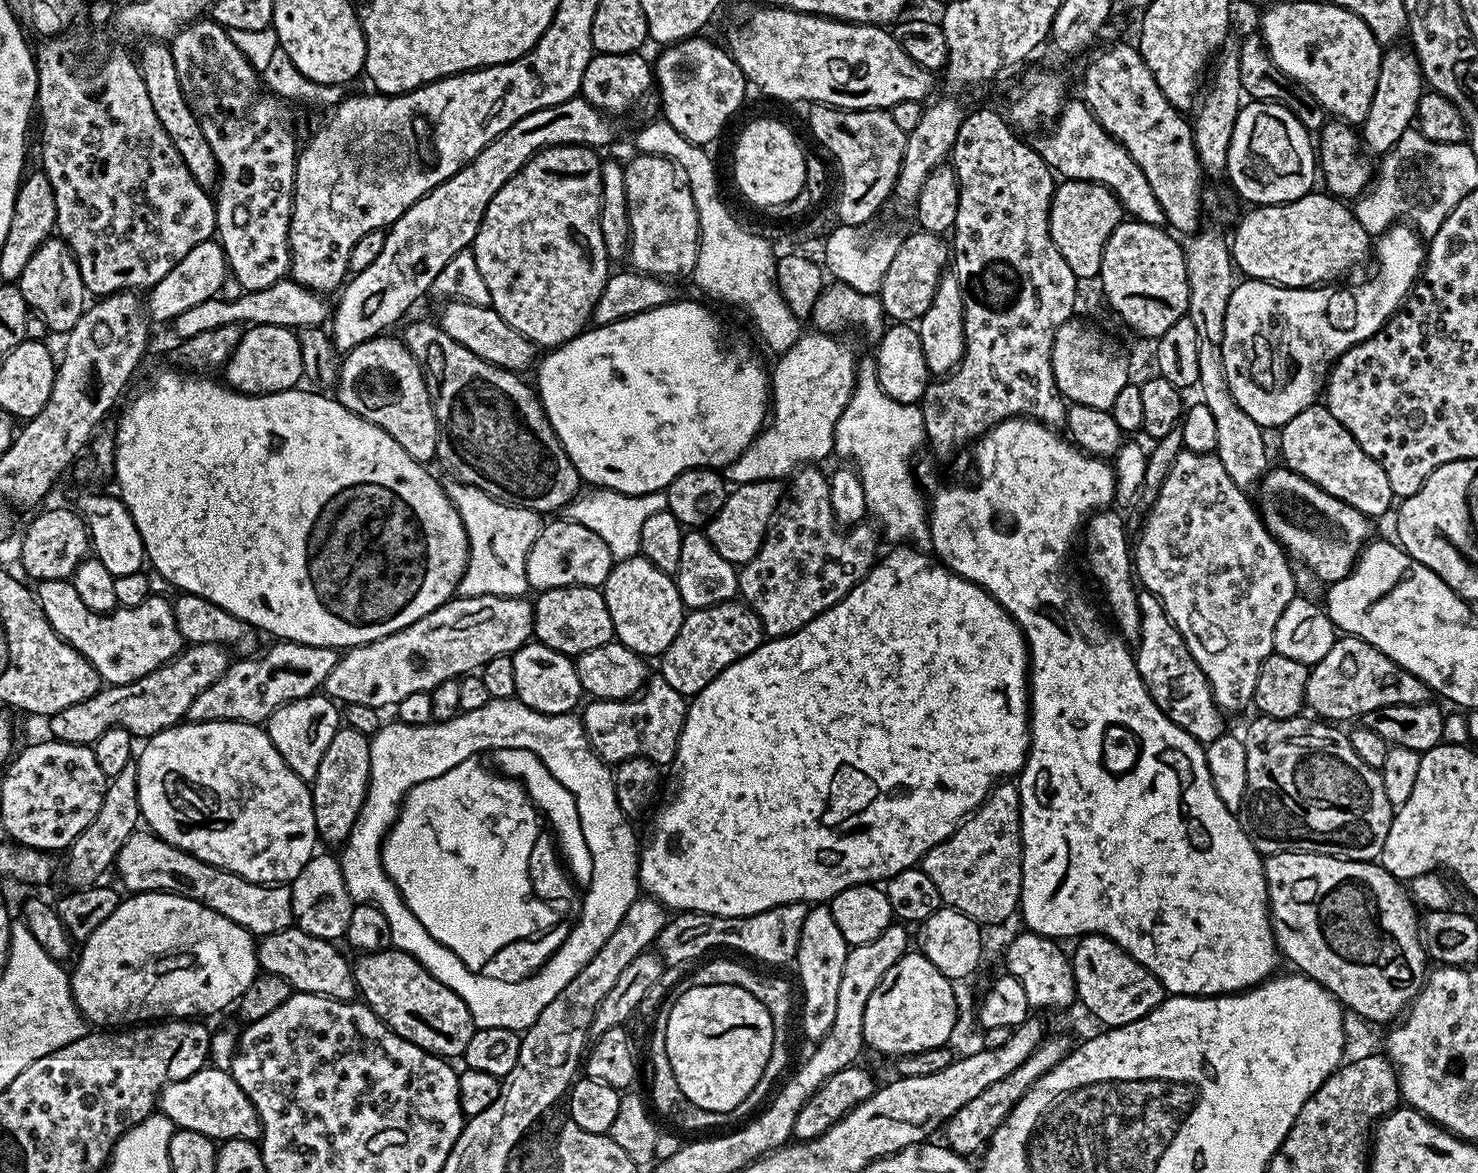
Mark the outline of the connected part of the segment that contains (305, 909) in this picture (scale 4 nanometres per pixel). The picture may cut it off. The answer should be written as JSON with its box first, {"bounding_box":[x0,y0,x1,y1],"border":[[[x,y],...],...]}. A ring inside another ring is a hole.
{"bounding_box":[291,853,355,942],"border":[[[315,853],[291,881],[291,908],[295,927],[312,937],[333,942],[343,939],[348,932],[355,901],[345,884],[344,871],[337,855]]]}

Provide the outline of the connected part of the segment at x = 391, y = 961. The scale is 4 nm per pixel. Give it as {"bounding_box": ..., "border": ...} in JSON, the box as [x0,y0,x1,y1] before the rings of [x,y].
{"bounding_box":[352,948,477,1057],"border":[[[383,948],[381,952],[366,952],[355,958],[357,960],[352,964],[352,976],[356,979],[359,999],[367,1004],[370,1010],[374,1010],[379,1020],[388,1025],[388,1029],[406,1038],[406,1042],[414,1042],[414,1046],[433,1052],[436,1056],[463,1057],[470,1038],[476,1033],[477,1026],[466,1002],[462,1002],[462,998],[458,998],[454,990],[438,982],[438,978],[428,973],[409,952],[402,952],[399,948]]]}

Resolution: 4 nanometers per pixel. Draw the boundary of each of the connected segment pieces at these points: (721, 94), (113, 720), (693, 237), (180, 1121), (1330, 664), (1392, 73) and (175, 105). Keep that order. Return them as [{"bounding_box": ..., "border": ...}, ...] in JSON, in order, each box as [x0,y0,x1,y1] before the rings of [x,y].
[{"bounding_box":[654,38,746,144],"border":[[[701,38],[680,40],[669,44],[654,60],[654,84],[660,87],[663,119],[678,130],[692,144],[708,143],[728,124],[728,119],[740,108],[744,100],[746,79],[735,60],[723,47]]]},{"bounding_box":[50,644,229,746],"border":[[[194,644],[185,647],[169,664],[146,674],[146,678],[138,678],[129,684],[101,687],[86,702],[66,706],[66,710],[54,714],[50,717],[51,739],[92,746],[104,731],[111,728],[124,728],[133,738],[157,736],[163,728],[173,728],[187,717],[194,698],[198,698],[206,686],[214,686],[214,682],[226,674],[229,663],[229,649],[222,644]]]},{"bounding_box":[624,154,700,278],"border":[[[647,154],[633,155],[632,161],[624,164],[626,174],[626,202],[630,214],[630,245],[631,267],[637,272],[645,272],[647,276],[673,278],[695,273],[700,258],[700,215],[694,202],[694,194],[690,190],[688,181],[684,179],[679,168],[672,160],[664,156],[650,156]]]},{"bounding_box":[158,1066,260,1142],"border":[[[206,1066],[190,1078],[169,1080],[160,1091],[158,1108],[161,1113],[171,1118],[177,1129],[194,1130],[198,1134],[206,1134],[217,1142],[225,1140],[259,1141],[260,1119],[258,1110],[246,1098],[242,1086],[233,1078],[231,1071],[215,1066]]]},{"bounding_box":[1304,634,1430,722],"border":[[[1344,634],[1336,639],[1334,646],[1330,646],[1330,654],[1326,654],[1326,658],[1309,667],[1304,698],[1307,707],[1317,712],[1313,712],[1317,717],[1340,722],[1336,720],[1352,720],[1355,716],[1356,719],[1362,718],[1382,706],[1429,703],[1430,690],[1422,678],[1398,666],[1398,662],[1382,654],[1382,650],[1357,636]]]},{"bounding_box":[1360,47,1426,156],"border":[[[1389,47],[1381,55],[1378,86],[1374,90],[1374,98],[1370,102],[1370,110],[1367,112],[1367,118],[1360,132],[1365,149],[1369,153],[1376,153],[1376,156],[1392,149],[1404,131],[1413,125],[1416,107],[1420,101],[1422,89],[1426,84],[1423,76],[1421,76],[1416,53],[1411,47],[1400,47]]]},{"bounding_box":[138,42,218,189],"border":[[[148,42],[143,46],[145,48],[141,50],[140,56],[138,55],[138,67],[142,74],[142,82],[146,82],[146,94],[150,94],[154,114],[158,114],[158,122],[162,122],[162,130],[166,130],[166,134],[170,134],[170,142],[178,146],[178,154],[182,154],[186,170],[194,174],[194,178],[203,188],[215,189],[218,184],[218,169],[214,150],[210,150],[210,142],[206,142],[206,134],[202,134],[202,126],[182,94],[171,47],[164,42]]]}]

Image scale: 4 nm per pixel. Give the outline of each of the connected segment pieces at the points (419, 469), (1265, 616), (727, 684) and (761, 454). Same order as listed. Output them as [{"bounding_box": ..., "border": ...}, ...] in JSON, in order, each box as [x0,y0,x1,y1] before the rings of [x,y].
[{"bounding_box":[114,372,468,650],"border":[[[180,372],[162,373],[141,396],[136,396],[129,402],[128,409],[125,410],[124,417],[120,420],[120,425],[117,426],[116,432],[114,431],[114,443],[116,445],[114,473],[116,472],[116,480],[120,483],[118,496],[129,508],[129,512],[137,524],[138,533],[141,534],[144,543],[147,563],[149,565],[152,563],[156,567],[156,572],[162,579],[169,580],[174,587],[180,588],[176,590],[181,593],[206,598],[214,606],[234,614],[234,618],[242,618],[261,633],[269,632],[270,635],[276,636],[272,638],[277,641],[309,644],[315,648],[334,648],[337,650],[356,648],[359,644],[369,644],[378,638],[386,638],[390,634],[418,622],[418,618],[430,614],[438,606],[445,604],[447,600],[453,599],[454,593],[460,587],[464,568],[468,565],[468,535],[464,529],[464,523],[458,510],[452,504],[451,498],[448,497],[445,485],[443,483],[440,485],[428,473],[429,469],[425,465],[418,463],[414,458],[410,458],[410,454],[406,454],[406,450],[402,450],[402,446],[398,446],[398,442],[394,442],[394,438],[390,438],[390,434],[386,434],[386,430],[374,426],[368,420],[363,420],[361,416],[357,416],[356,413],[342,407],[339,400],[331,395],[321,394],[319,391],[316,393],[289,390],[287,392],[271,392],[265,396],[250,396],[246,392],[237,392],[236,389],[228,387],[227,383],[221,382],[219,379],[217,379],[218,381],[203,380],[200,377],[203,375],[188,375],[192,376],[183,376]]]},{"bounding_box":[1134,450,1298,713],"border":[[[1182,450],[1178,454],[1174,466],[1170,466],[1170,474],[1166,474],[1166,482],[1162,482],[1156,499],[1151,501],[1149,508],[1152,509],[1149,510],[1148,517],[1145,518],[1144,525],[1140,528],[1140,537],[1137,540],[1135,537],[1134,540],[1135,579],[1142,585],[1143,591],[1153,592],[1162,602],[1166,614],[1182,634],[1194,662],[1198,662],[1202,674],[1208,679],[1208,685],[1213,698],[1216,699],[1217,706],[1225,713],[1236,712],[1239,708],[1244,708],[1247,704],[1249,707],[1253,703],[1252,695],[1258,682],[1258,670],[1264,659],[1272,655],[1274,651],[1272,646],[1274,626],[1278,626],[1278,618],[1282,618],[1282,610],[1286,610],[1288,603],[1298,595],[1296,583],[1292,577],[1292,564],[1289,557],[1280,541],[1273,538],[1272,533],[1268,531],[1268,527],[1264,525],[1253,501],[1252,504],[1248,501],[1248,495],[1249,493],[1245,489],[1237,486],[1234,478],[1230,478],[1230,474],[1226,474],[1226,466],[1222,466],[1222,462],[1215,454],[1198,454],[1197,452]]]},{"bounding_box":[639,546,1030,916],"border":[[[911,546],[893,548],[896,548],[893,552],[886,553],[887,551],[885,551],[879,557],[878,563],[848,591],[846,598],[842,598],[842,602],[838,602],[830,610],[818,614],[818,618],[811,620],[806,628],[800,628],[789,636],[765,639],[764,643],[756,647],[750,654],[746,654],[740,660],[735,660],[730,667],[719,672],[701,692],[697,692],[695,696],[691,697],[674,761],[676,777],[672,780],[672,793],[669,794],[664,809],[660,813],[658,813],[659,811],[655,813],[656,821],[652,824],[652,837],[649,838],[648,845],[645,848],[643,845],[639,849],[640,887],[652,899],[660,901],[665,908],[675,910],[677,913],[705,912],[715,916],[753,916],[779,904],[828,902],[842,890],[855,884],[887,882],[894,874],[907,868],[917,867],[931,848],[953,836],[965,817],[979,808],[997,781],[1001,778],[1015,777],[1023,768],[1028,755],[1030,739],[1030,657],[1024,633],[1021,632],[1010,613],[985,588],[980,588],[974,582],[945,568],[939,559],[933,558],[927,551]]]},{"bounding_box":[724,330,858,484],"border":[[[818,330],[803,333],[801,338],[781,356],[770,374],[770,415],[767,424],[759,435],[752,440],[750,446],[742,452],[734,463],[724,470],[725,479],[732,483],[749,484],[766,480],[784,480],[805,466],[821,463],[820,460],[835,451],[833,446],[834,426],[846,410],[846,402],[850,402],[852,391],[856,385],[856,369],[858,355],[844,339],[831,333]]]}]

